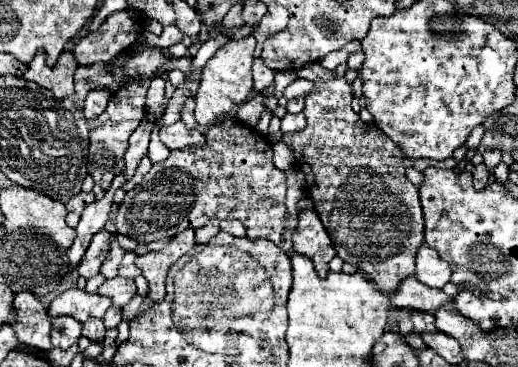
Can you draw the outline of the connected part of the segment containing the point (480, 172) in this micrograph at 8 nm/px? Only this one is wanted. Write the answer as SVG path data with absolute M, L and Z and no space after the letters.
M480 163L480 165L476 165L474 167L474 171L472 171L472 175L474 175L474 189L484 189L490 181L488 181L488 175L490 175L490 171L486 169L486 165L484 163Z

